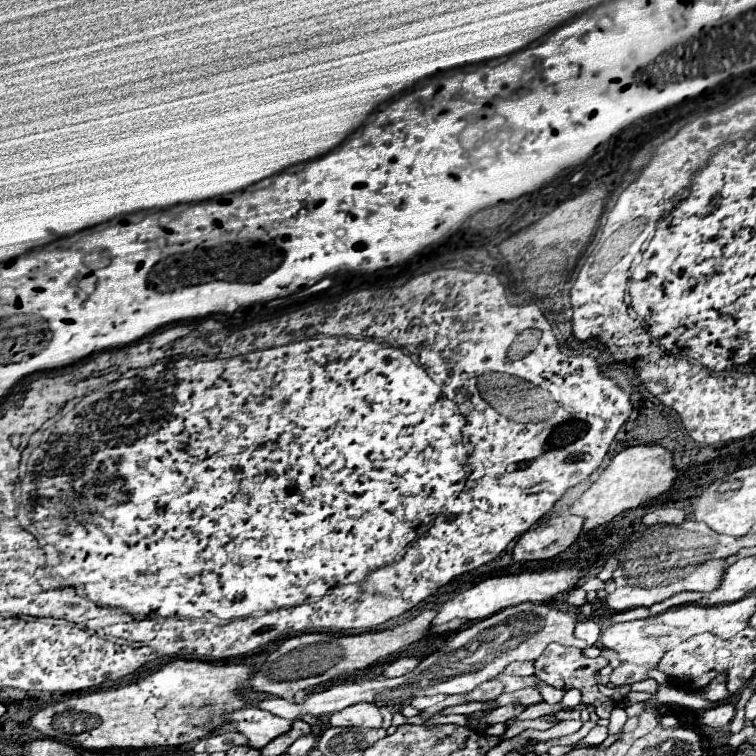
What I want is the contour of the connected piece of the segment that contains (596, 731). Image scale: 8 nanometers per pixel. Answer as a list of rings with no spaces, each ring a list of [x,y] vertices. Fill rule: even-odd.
[[[596,725],[591,731],[589,735],[583,737],[581,739],[581,743],[591,743],[591,745],[599,745],[602,743],[608,736],[608,728],[607,727],[598,727]]]

